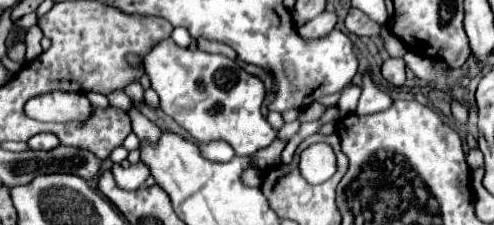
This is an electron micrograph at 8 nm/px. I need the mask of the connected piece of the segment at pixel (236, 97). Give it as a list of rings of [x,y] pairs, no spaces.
[[[172,39],[160,41],[148,57],[144,57],[144,69],[146,75],[152,81],[152,89],[160,97],[160,109],[170,115],[182,129],[186,129],[196,141],[226,141],[232,145],[236,155],[254,155],[256,151],[268,147],[278,131],[264,119],[260,105],[264,99],[264,85],[258,77],[246,73],[236,61],[228,59],[226,55],[220,53],[204,53],[200,49],[184,49],[178,47]]]

